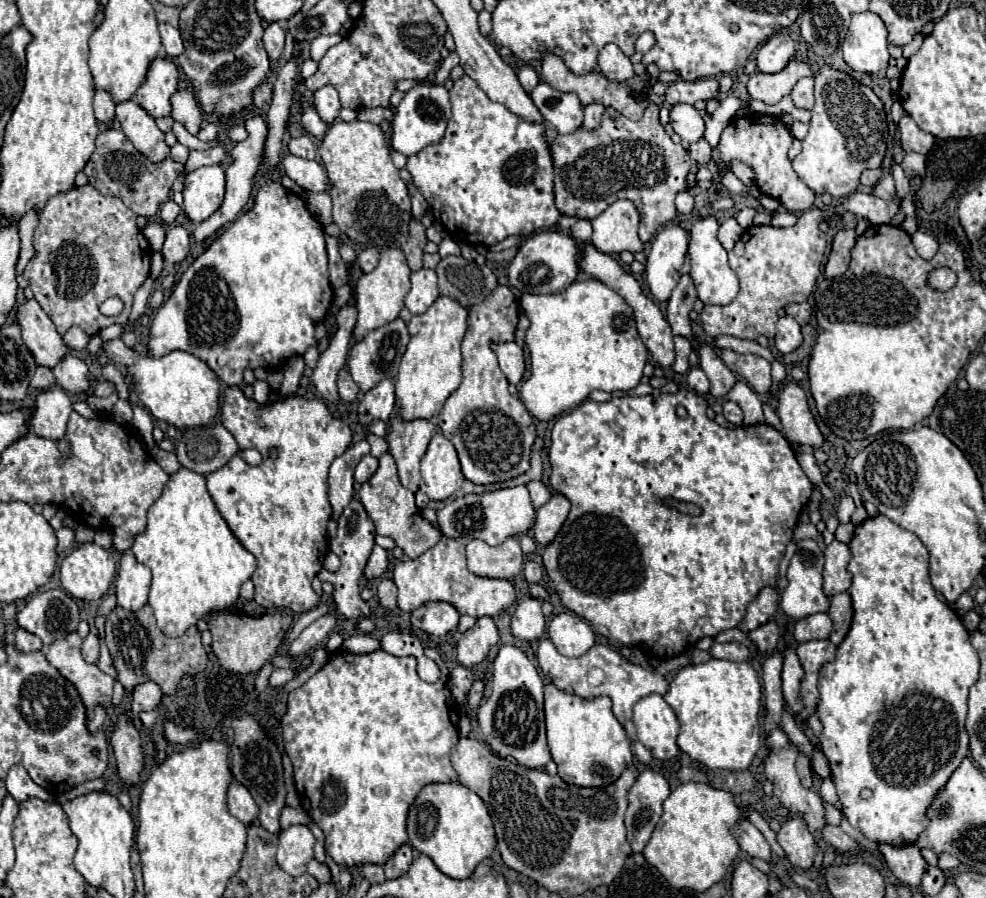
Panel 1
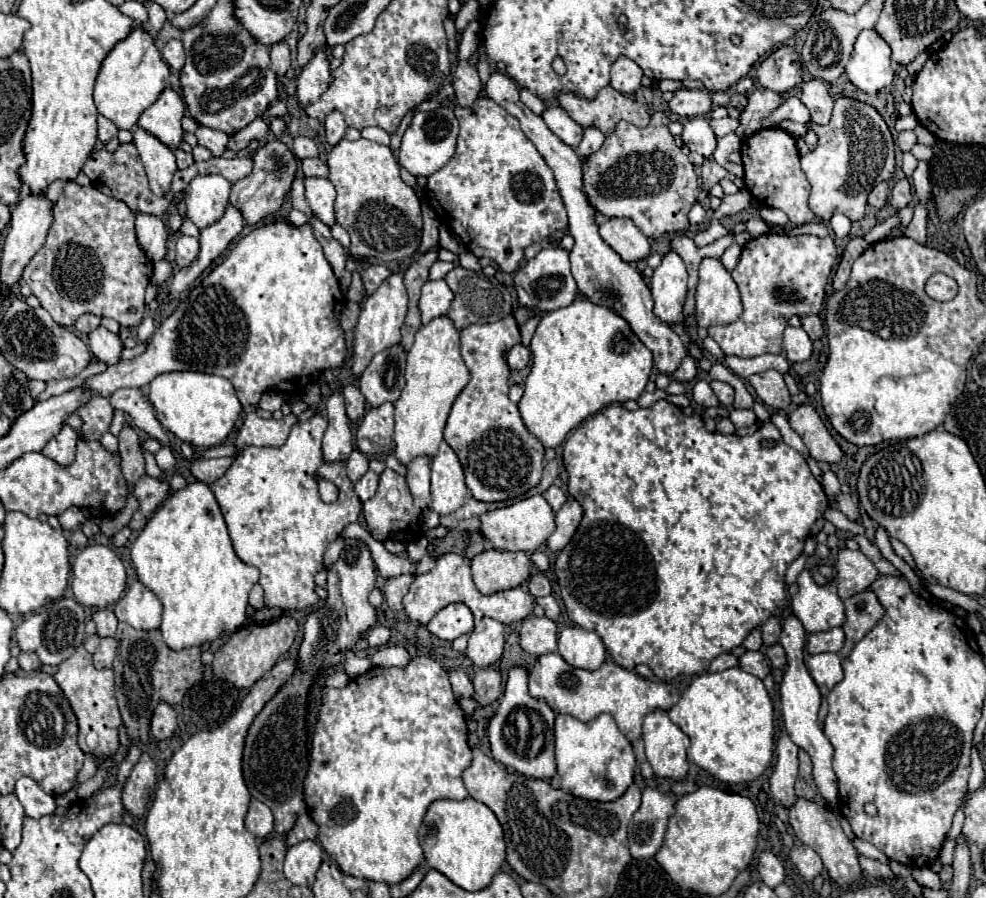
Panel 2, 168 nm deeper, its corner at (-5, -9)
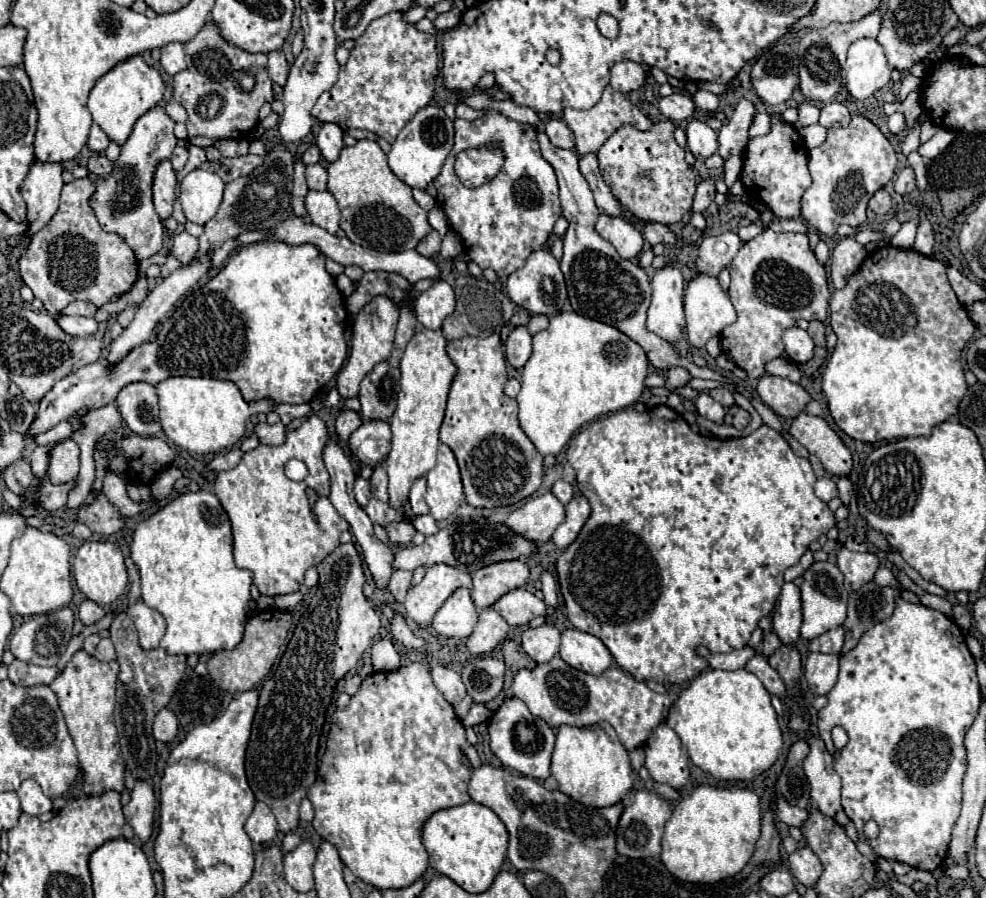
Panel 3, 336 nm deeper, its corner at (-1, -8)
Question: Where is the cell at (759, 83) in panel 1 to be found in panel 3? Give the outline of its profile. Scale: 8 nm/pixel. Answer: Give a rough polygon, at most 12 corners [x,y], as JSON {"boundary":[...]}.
{"boundary":[[741,100],[719,130],[719,154],[743,154],[757,110]]}

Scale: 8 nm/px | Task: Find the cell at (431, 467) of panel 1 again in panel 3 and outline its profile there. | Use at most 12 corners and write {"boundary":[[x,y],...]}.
{"boundary":[[439,444],[425,500],[445,520],[465,500],[457,460]]}

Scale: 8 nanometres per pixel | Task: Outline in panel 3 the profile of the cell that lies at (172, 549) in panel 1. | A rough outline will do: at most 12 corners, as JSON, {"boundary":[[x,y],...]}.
{"boundary":[[217,496],[137,524],[141,600],[165,652],[241,642],[253,574]]}

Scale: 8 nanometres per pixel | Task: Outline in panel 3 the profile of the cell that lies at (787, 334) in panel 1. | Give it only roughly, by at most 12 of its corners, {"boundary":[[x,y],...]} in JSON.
{"boundary":[[797,326],[783,332],[787,356],[803,364],[813,356],[813,340]]}

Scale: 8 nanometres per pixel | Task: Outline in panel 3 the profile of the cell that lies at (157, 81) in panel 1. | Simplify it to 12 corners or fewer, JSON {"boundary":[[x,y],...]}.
{"boundary":[[163,106],[133,126],[113,174],[95,178],[99,224],[139,260],[163,250],[151,202],[177,138]]}

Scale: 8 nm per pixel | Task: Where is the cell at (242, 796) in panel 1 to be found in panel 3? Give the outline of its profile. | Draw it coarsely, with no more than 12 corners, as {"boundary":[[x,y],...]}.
{"boundary":[[265,802],[245,822],[255,844],[275,838],[277,822]]}

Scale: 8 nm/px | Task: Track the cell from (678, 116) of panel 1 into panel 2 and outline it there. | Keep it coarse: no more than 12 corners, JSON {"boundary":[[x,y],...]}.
{"boundary":[[705,117],[687,119],[681,139],[703,157],[717,147]]}

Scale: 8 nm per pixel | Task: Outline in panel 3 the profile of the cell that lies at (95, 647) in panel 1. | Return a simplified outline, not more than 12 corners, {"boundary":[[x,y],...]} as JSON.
{"boundary":[[101,638],[93,656],[99,662],[115,660],[111,638]]}

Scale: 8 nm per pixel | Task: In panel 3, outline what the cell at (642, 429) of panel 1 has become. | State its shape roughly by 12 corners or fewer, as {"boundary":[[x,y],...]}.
{"boundary":[[765,424],[583,426],[567,618],[637,680],[743,648],[835,524]]}

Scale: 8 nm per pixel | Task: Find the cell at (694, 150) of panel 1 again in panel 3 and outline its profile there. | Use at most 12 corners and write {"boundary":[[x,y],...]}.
{"boundary":[[715,180],[697,184],[693,212],[705,212],[715,198]]}

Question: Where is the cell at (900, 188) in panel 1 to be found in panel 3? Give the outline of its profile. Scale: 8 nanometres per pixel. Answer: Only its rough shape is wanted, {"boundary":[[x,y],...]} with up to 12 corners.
{"boundary":[[919,122],[903,140],[901,152],[909,156],[919,148]]}

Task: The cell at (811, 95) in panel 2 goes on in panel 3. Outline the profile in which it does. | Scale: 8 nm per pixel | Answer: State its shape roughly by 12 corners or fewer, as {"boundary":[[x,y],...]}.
{"boundary":[[839,102],[821,106],[819,124],[841,128],[851,120],[849,110]]}

